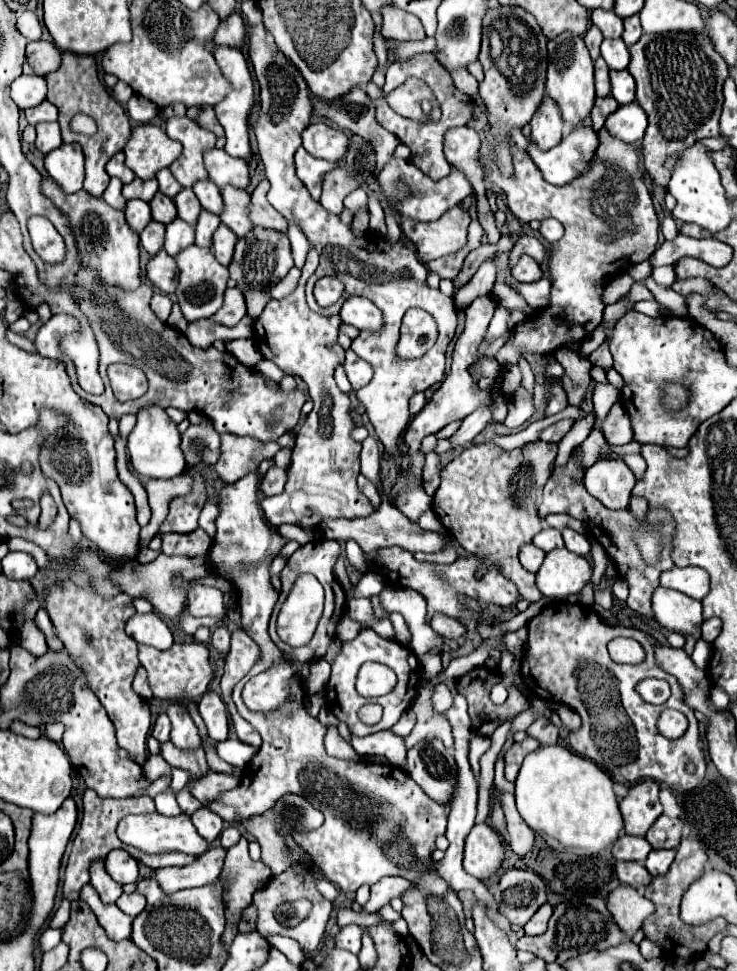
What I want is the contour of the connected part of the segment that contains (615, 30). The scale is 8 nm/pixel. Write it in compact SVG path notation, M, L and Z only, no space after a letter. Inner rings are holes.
M594 9L592 11L592 23L602 31L604 37L608 39L618 39L624 31L622 27L622 19L610 9L610 11L604 11L604 9Z

